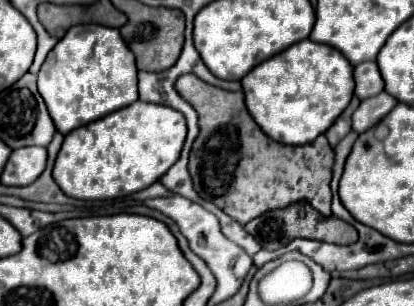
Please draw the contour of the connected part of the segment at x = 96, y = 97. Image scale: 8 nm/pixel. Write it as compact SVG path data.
M77 24L55 44L37 76L39 94L61 134L95 122L137 100L135 56L125 46L117 28Z

